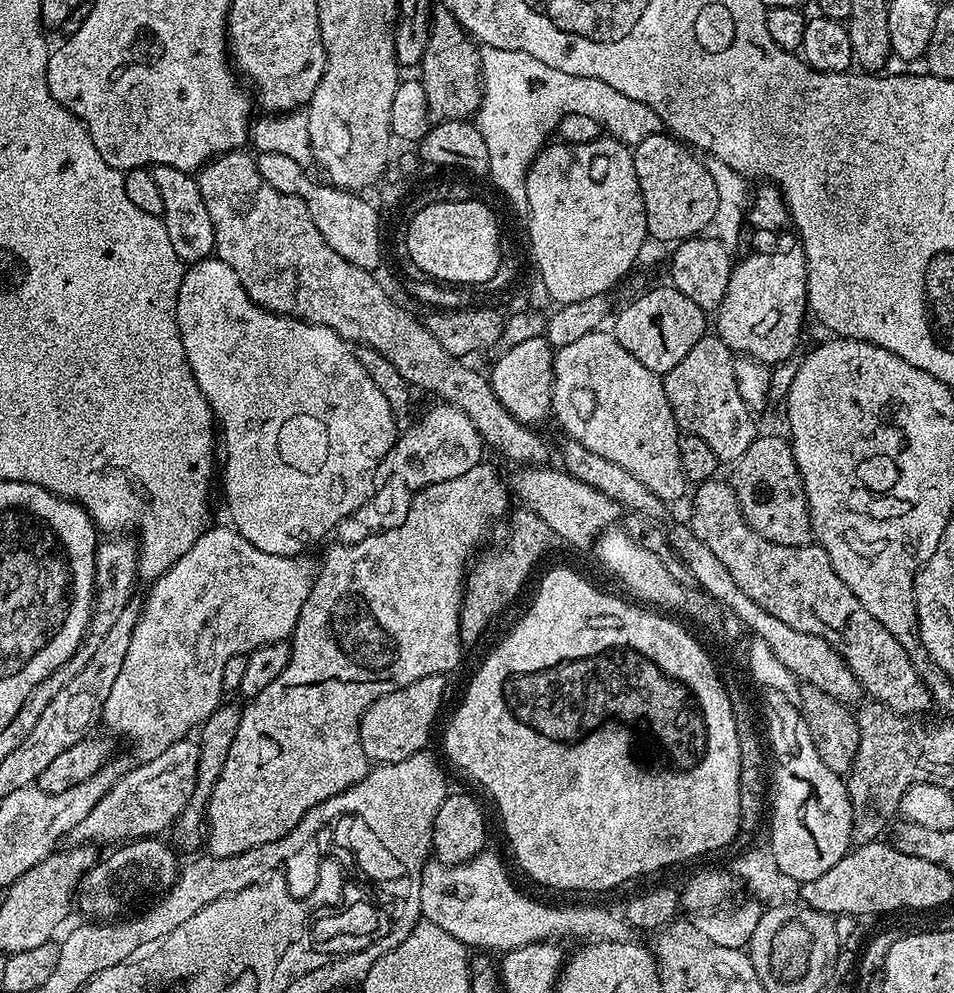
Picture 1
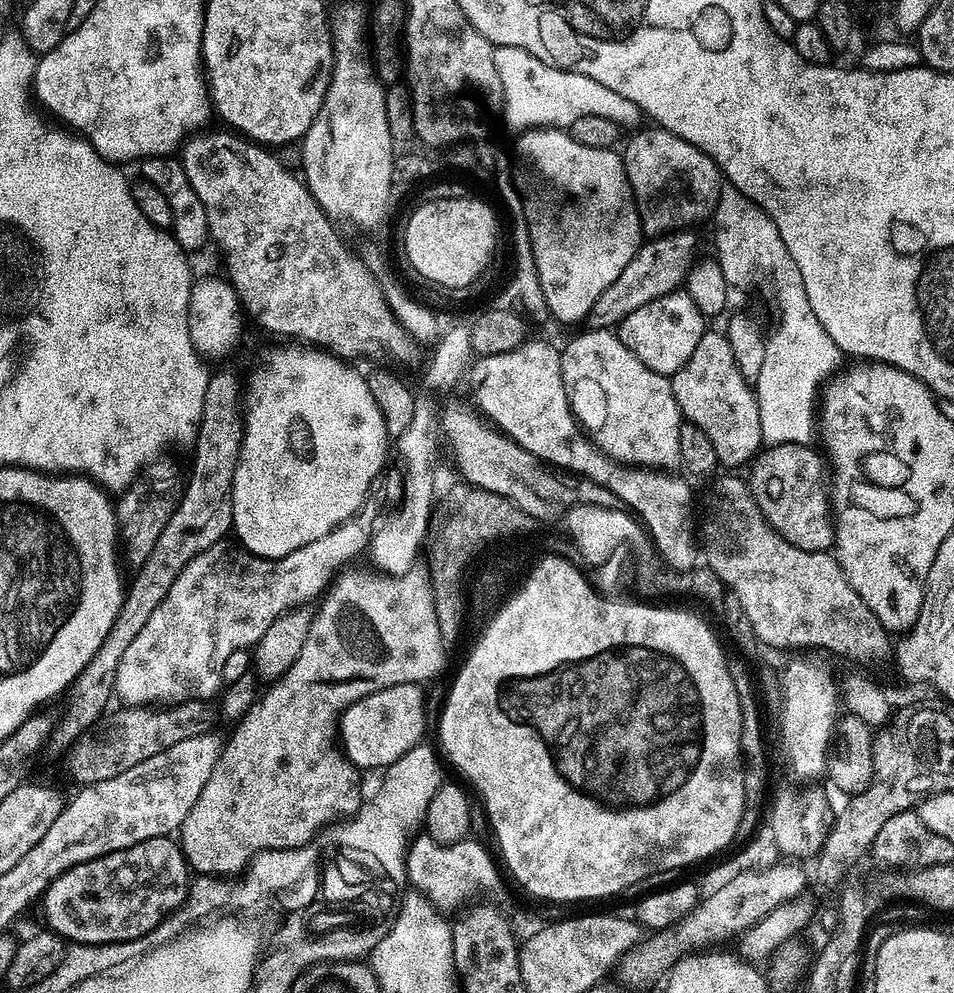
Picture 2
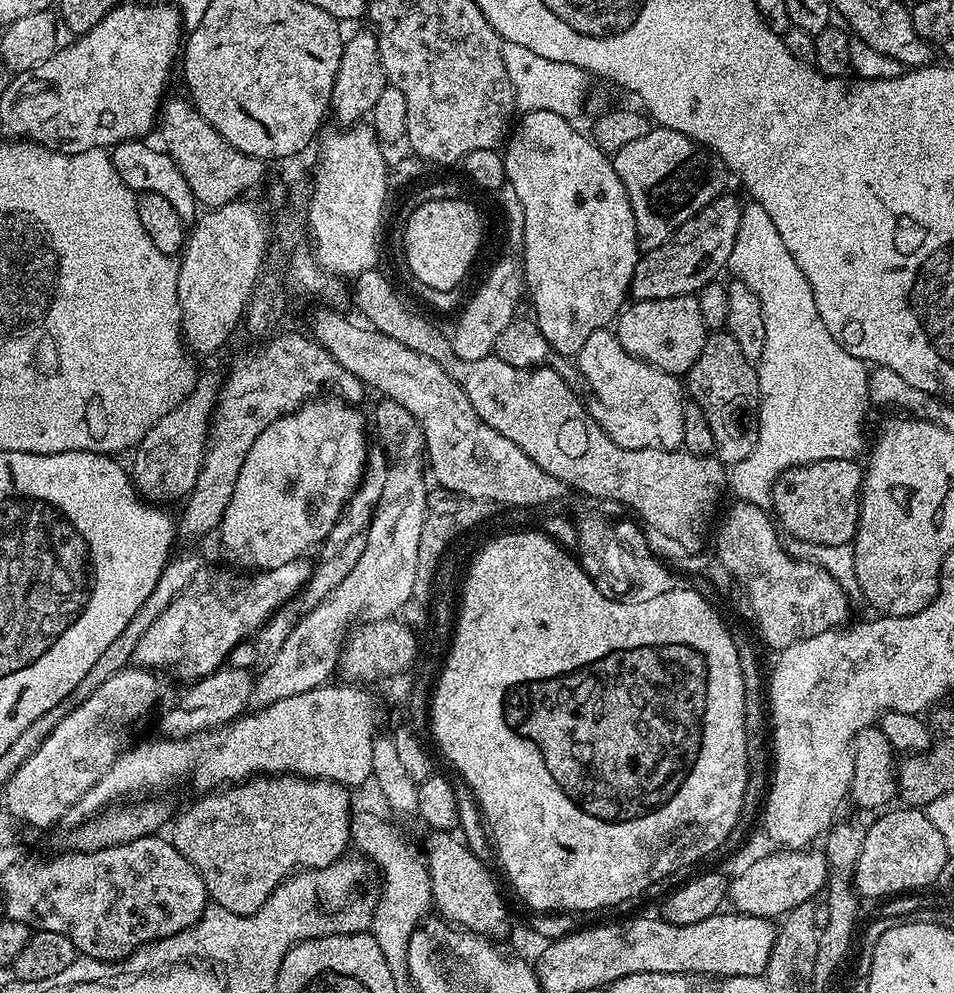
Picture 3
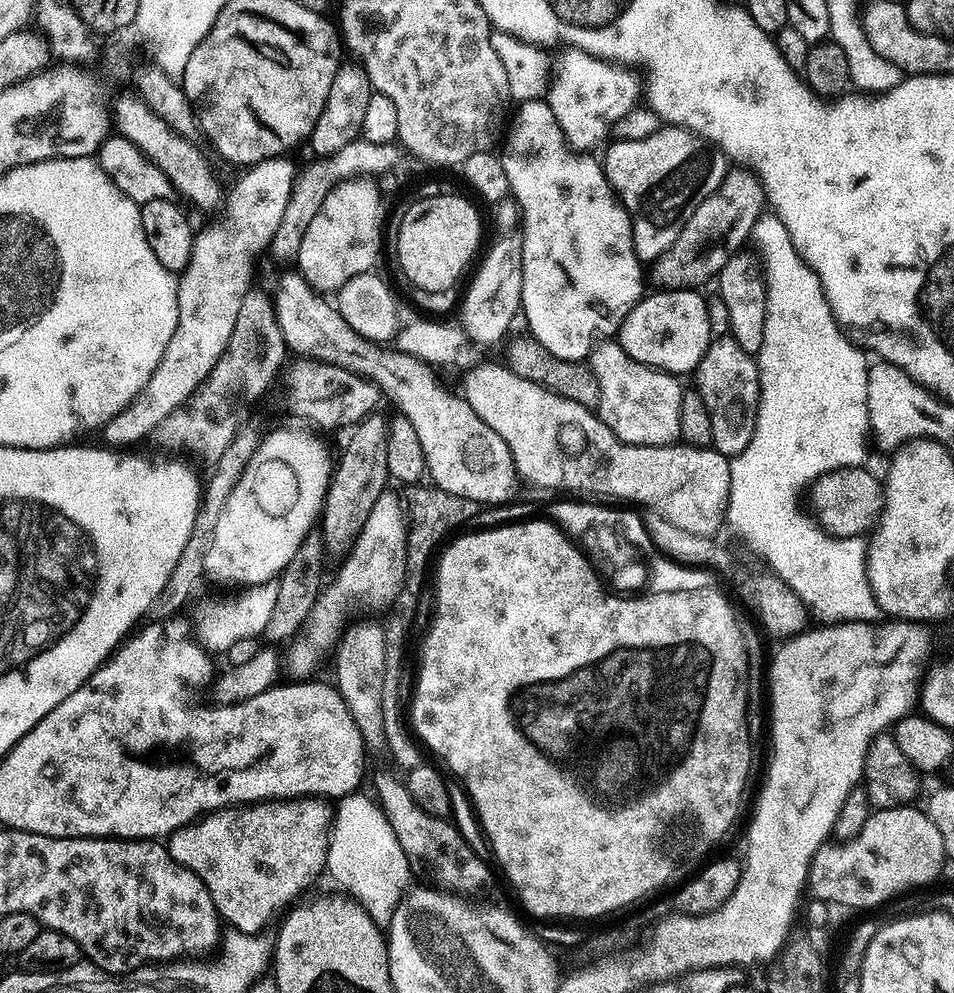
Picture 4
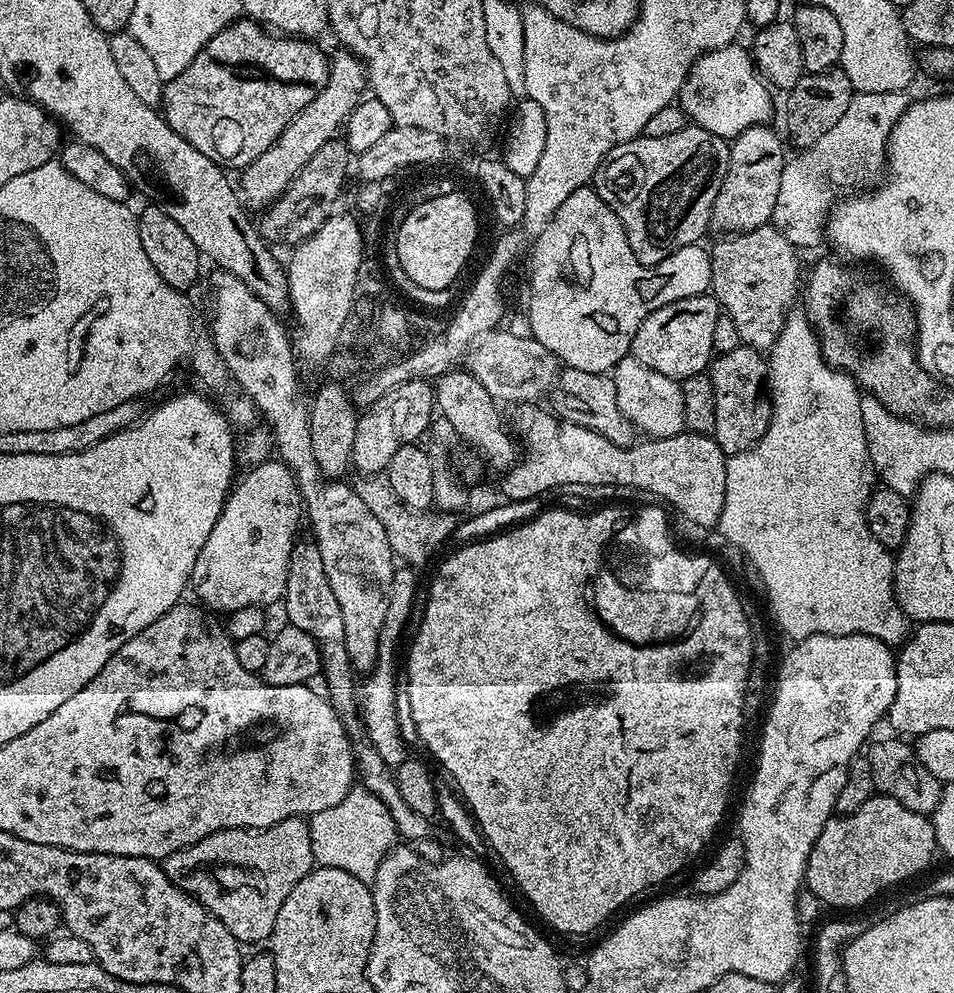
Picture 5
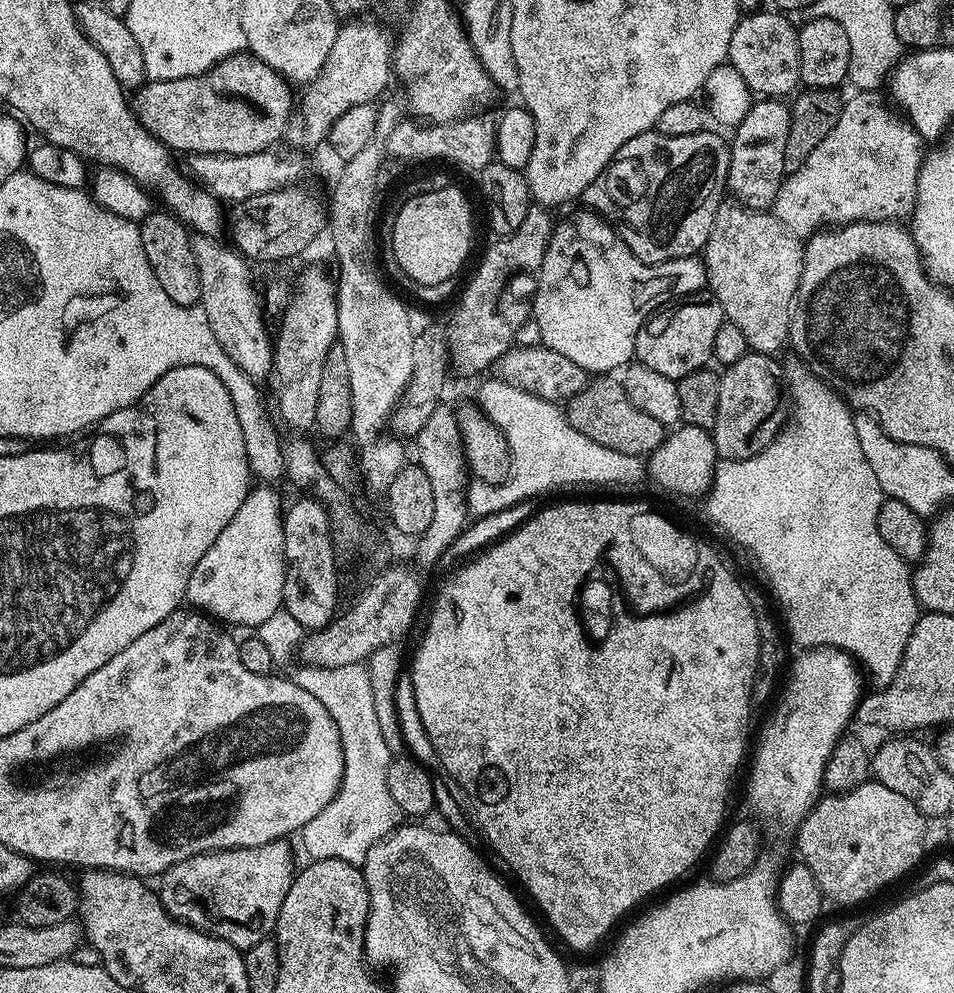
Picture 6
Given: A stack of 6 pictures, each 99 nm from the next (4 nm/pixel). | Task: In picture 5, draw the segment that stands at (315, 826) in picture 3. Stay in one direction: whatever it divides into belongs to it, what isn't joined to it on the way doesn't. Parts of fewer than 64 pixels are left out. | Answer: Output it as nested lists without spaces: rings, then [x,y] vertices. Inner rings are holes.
[[[291,816],[282,822],[278,822],[269,828],[227,828],[221,832],[210,834],[206,838],[202,838],[198,842],[194,842],[189,848],[178,850],[174,854],[170,854],[162,862],[162,867],[166,878],[170,878],[170,882],[174,882],[174,886],[178,886],[183,892],[189,892],[202,906],[206,906],[206,910],[210,910],[218,918],[218,922],[222,922],[222,926],[226,926],[226,930],[230,930],[230,934],[234,934],[234,938],[238,942],[244,940],[264,940],[267,941],[274,930],[274,922],[278,918],[278,910],[282,910],[282,902],[286,902],[286,898],[290,894],[290,890],[294,890],[294,886],[298,886],[298,882],[302,882],[302,878],[306,878],[306,874],[312,871],[314,861],[312,859],[312,843],[310,842],[310,830],[308,829],[309,821],[299,816]]]

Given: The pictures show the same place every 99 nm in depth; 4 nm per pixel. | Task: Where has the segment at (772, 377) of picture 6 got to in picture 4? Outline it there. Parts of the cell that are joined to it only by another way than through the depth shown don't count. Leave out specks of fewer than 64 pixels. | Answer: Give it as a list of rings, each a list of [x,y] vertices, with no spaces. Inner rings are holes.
[[[716,338],[709,344],[702,362],[694,373],[694,387],[702,394],[706,402],[706,410],[710,410],[710,426],[712,427],[711,447],[729,458],[737,456],[750,442],[756,425],[756,411],[760,405],[760,365],[756,363],[753,353],[742,350],[738,342],[731,338]]]

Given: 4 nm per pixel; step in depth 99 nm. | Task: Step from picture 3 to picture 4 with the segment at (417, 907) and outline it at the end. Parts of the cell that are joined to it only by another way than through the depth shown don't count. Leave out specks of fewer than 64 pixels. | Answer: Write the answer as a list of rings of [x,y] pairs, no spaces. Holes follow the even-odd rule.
[[[371,795],[339,797],[332,817],[332,827],[328,830],[328,853],[326,854],[326,872],[332,880],[352,899],[357,900],[374,918],[384,926],[391,920],[402,889],[407,887],[408,864],[410,858],[398,846],[386,814]]]

